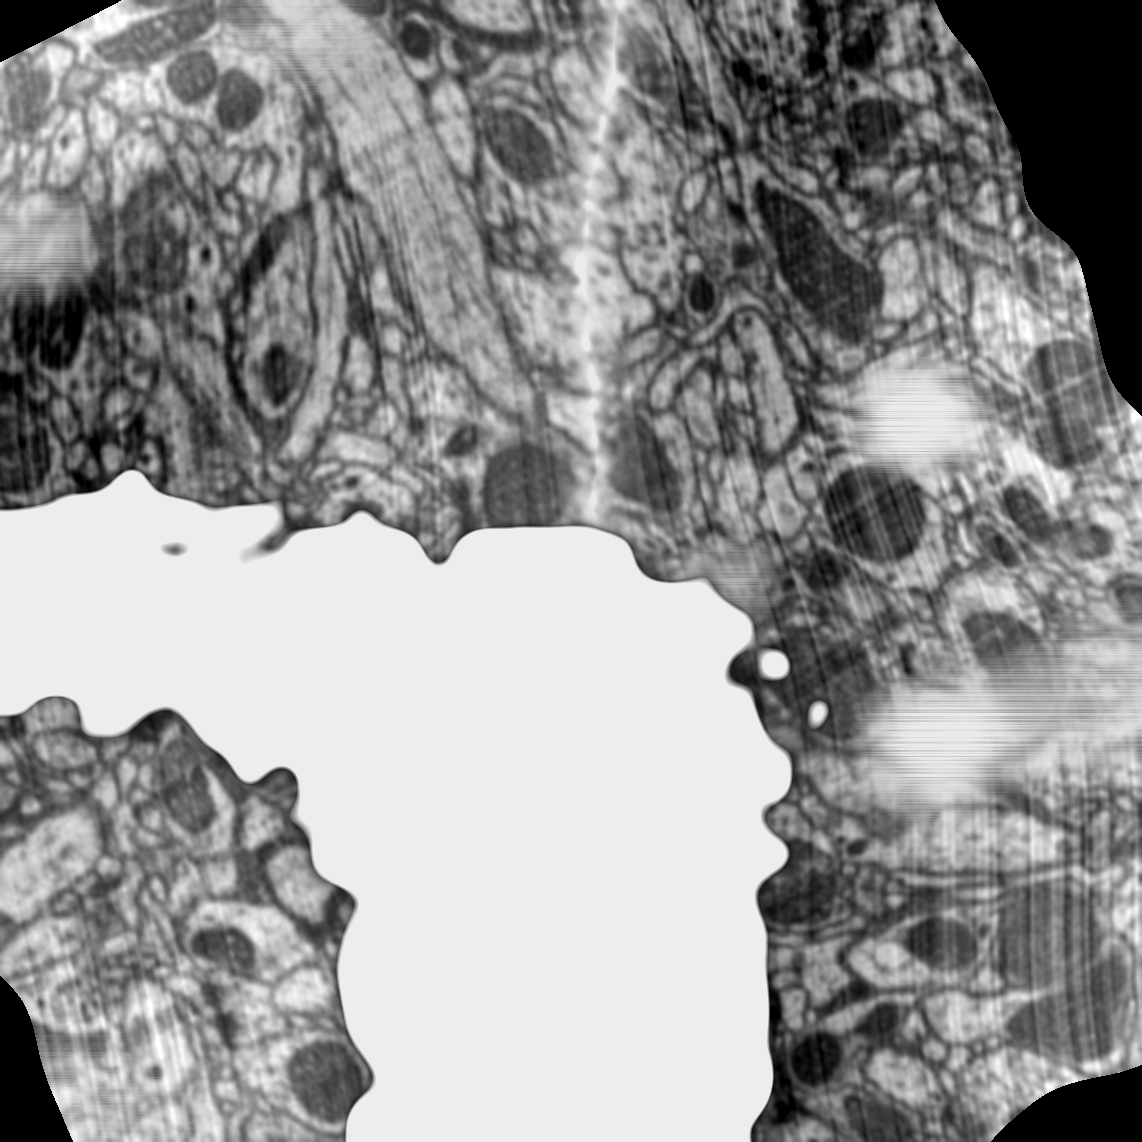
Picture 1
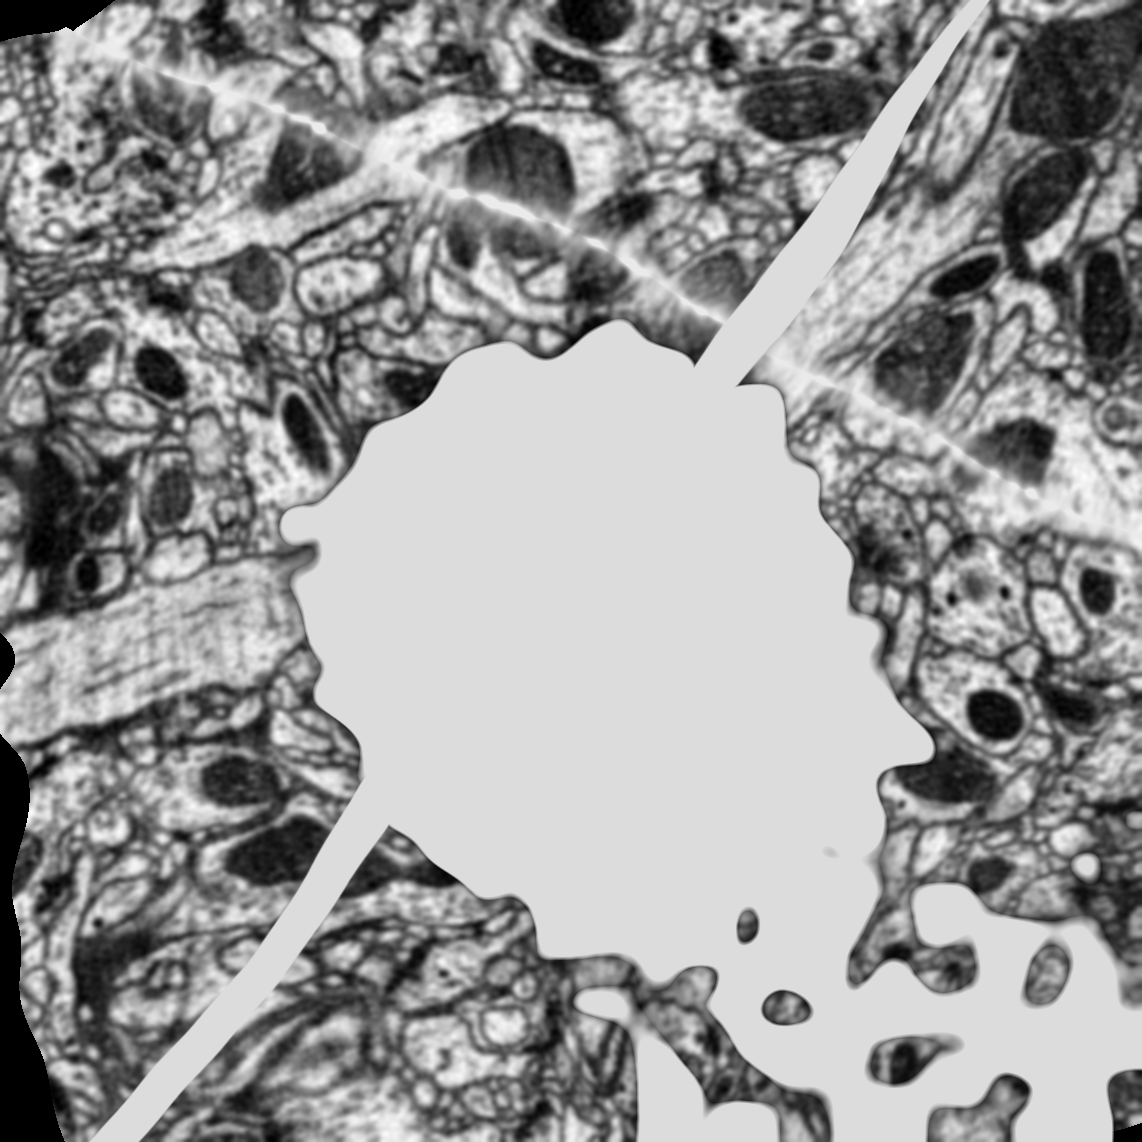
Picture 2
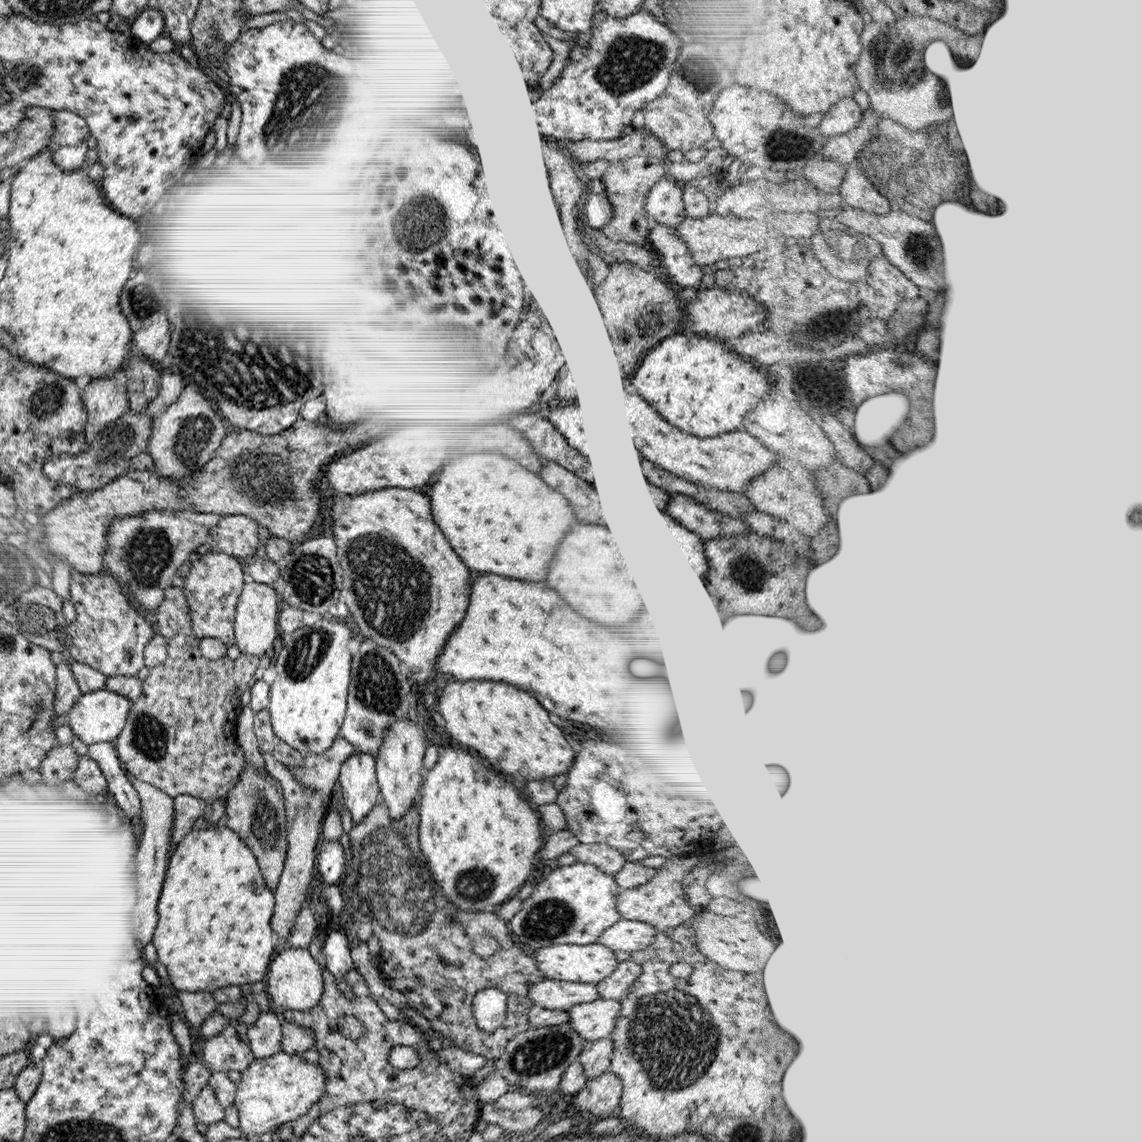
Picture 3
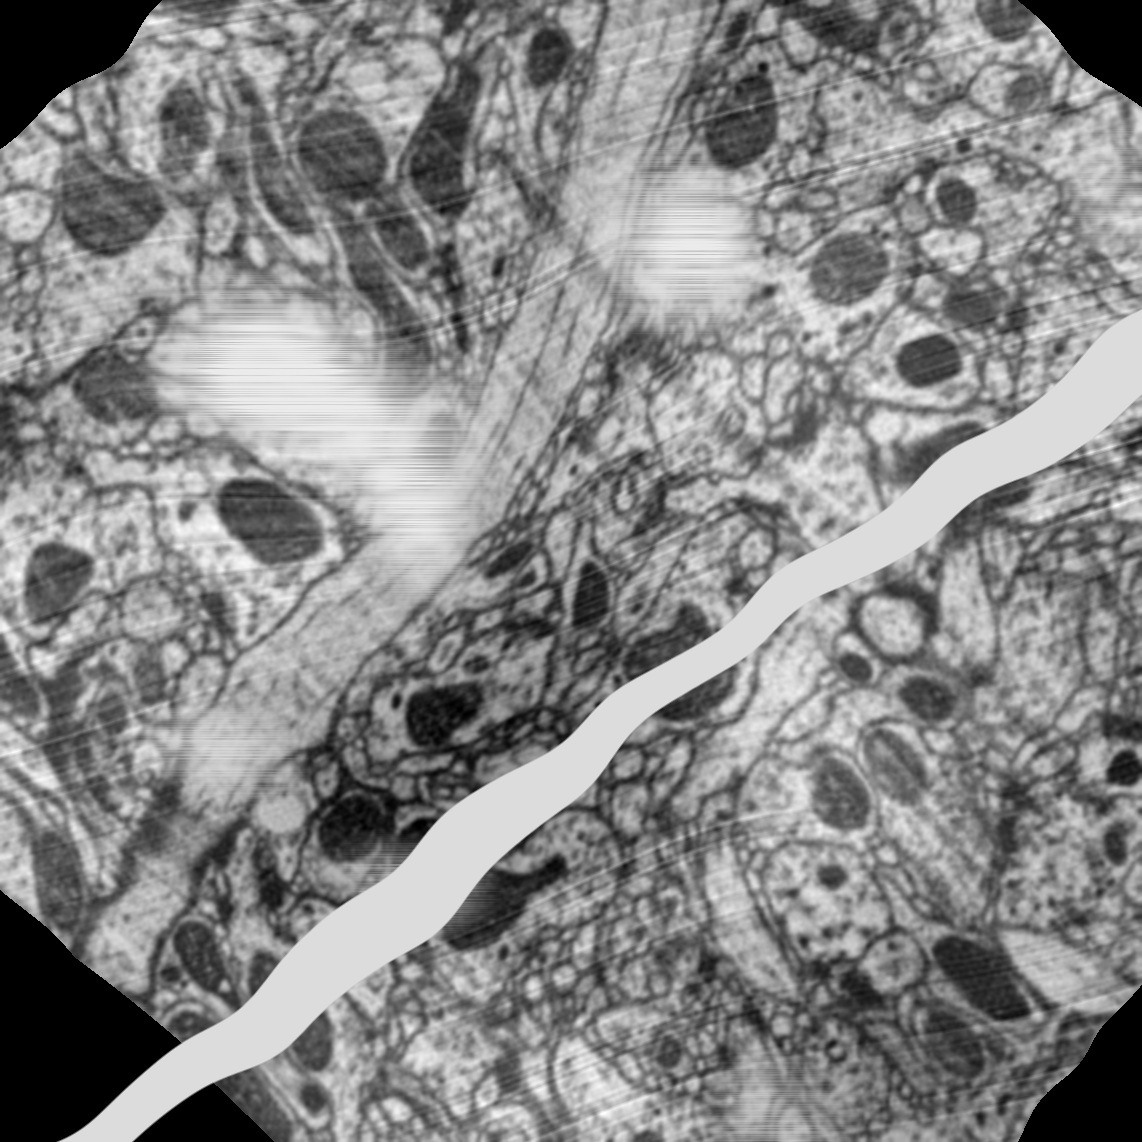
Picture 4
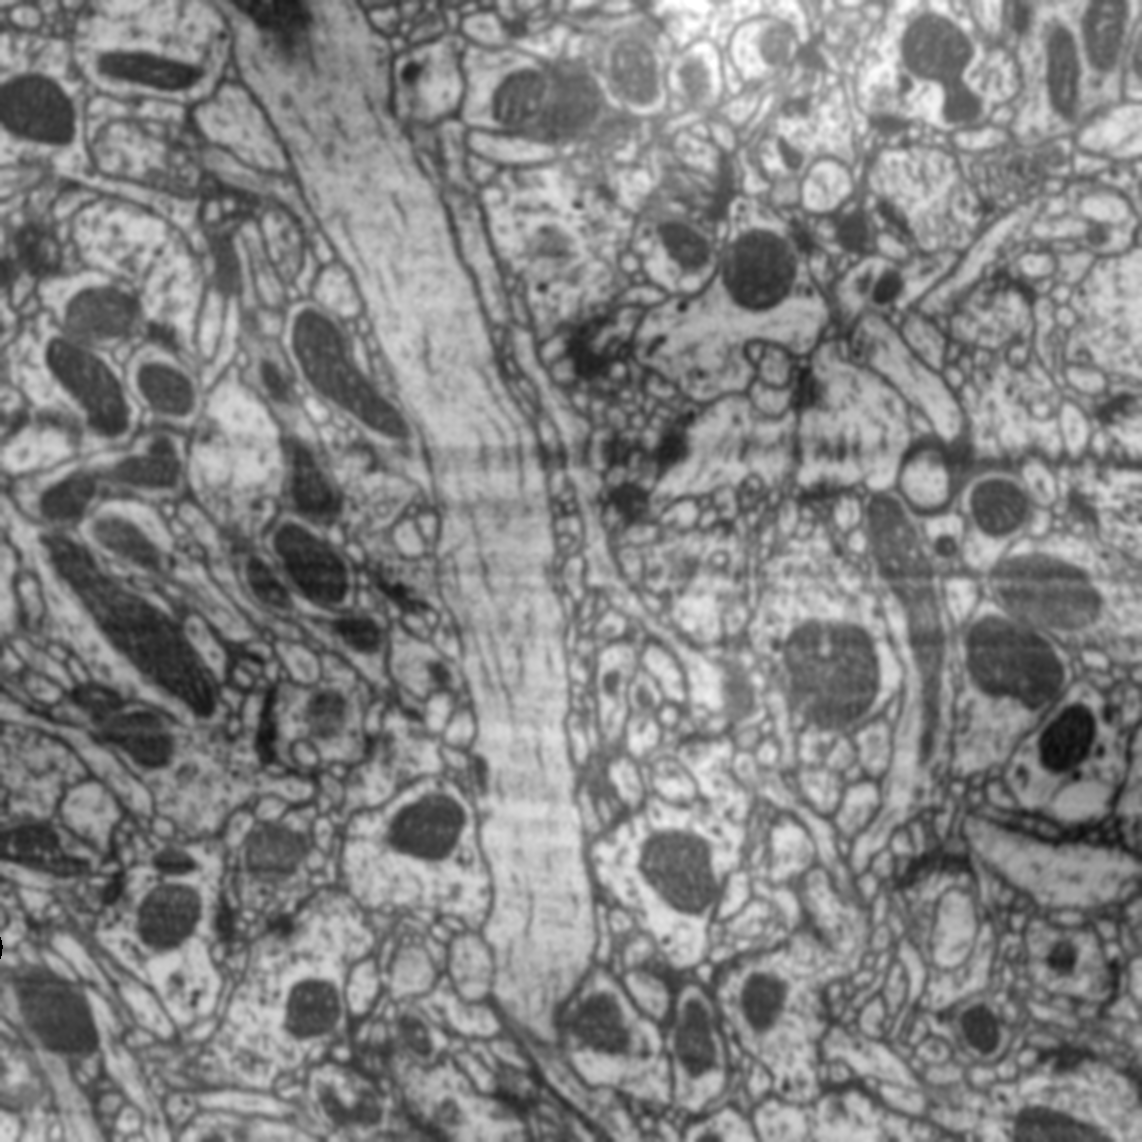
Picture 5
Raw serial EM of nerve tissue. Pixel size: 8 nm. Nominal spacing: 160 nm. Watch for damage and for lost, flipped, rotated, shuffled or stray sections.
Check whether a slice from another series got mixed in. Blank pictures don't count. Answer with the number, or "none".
3

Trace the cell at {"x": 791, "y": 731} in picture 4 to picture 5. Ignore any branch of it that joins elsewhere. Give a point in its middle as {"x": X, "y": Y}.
{"x": 963, "y": 591}

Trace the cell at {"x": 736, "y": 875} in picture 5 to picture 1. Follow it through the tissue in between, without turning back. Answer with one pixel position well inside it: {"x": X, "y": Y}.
{"x": 359, "y": 369}

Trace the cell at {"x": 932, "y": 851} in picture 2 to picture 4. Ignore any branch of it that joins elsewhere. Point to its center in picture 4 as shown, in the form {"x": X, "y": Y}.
{"x": 1002, "y": 550}

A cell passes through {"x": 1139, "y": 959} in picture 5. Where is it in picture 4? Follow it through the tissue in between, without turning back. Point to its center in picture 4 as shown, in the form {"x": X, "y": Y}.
{"x": 794, "y": 1133}

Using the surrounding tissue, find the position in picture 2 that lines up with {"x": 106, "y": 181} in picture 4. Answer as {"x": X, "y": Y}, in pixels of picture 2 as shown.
{"x": 315, "y": 94}

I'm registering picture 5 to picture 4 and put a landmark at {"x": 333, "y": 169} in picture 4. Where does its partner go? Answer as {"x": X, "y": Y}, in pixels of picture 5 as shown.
{"x": 246, "y": 561}

